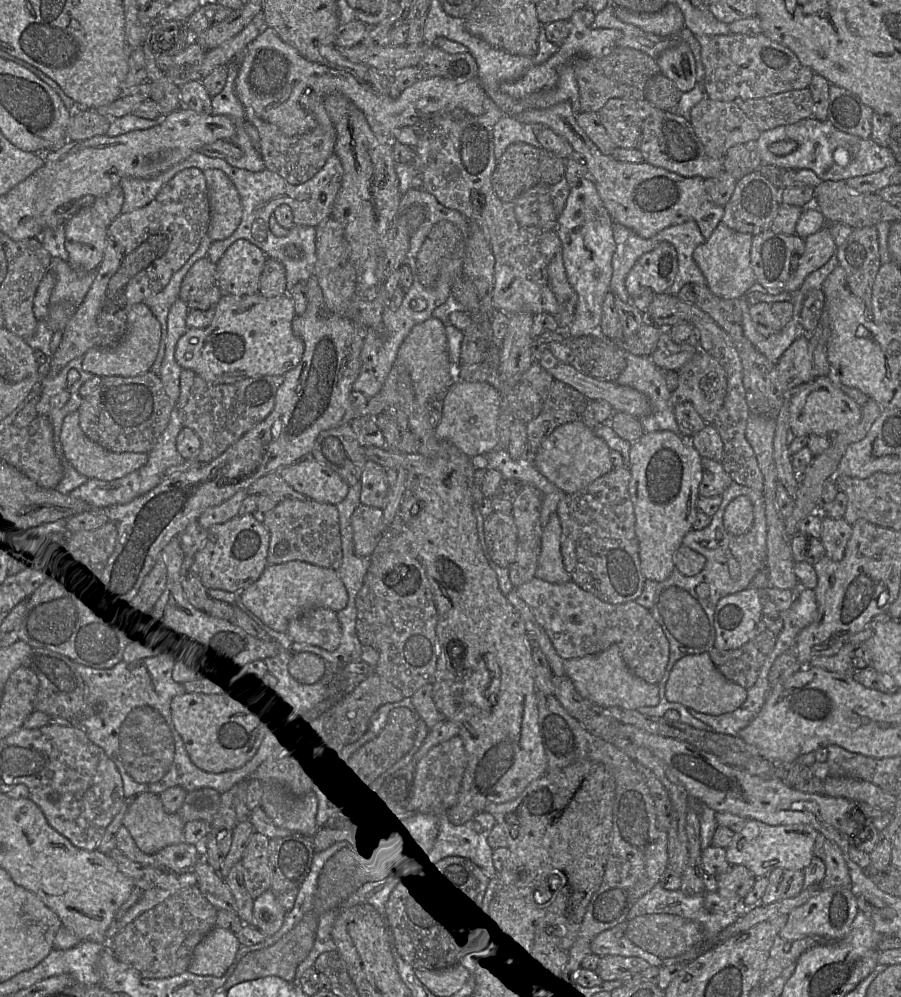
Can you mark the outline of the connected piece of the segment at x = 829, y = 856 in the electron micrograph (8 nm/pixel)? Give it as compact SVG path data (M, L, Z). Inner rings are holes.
M818 833L814 844L814 855L821 859L826 867L825 877L819 884L821 890L836 886L851 888L849 869L837 844Z

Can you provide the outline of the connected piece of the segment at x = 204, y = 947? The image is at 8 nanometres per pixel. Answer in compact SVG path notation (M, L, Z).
M215 926L196 946L187 971L221 977L232 964L240 945L236 934Z

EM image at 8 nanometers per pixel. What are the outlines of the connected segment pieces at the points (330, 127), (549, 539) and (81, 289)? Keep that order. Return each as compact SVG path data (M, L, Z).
M314 93L306 97L306 109L311 111L316 120L313 130L298 136L287 136L275 125L269 124L257 117L248 118L259 136L260 154L265 169L276 173L291 185L300 185L310 180L325 165L327 159L335 154L336 129L330 120L323 101Z
M557 512L550 515L542 531L541 551L535 577L549 583L563 584L571 581L561 553L562 528Z
M51 258L49 270L56 276L50 304L68 301L76 307L85 299L97 273L97 270L78 272L68 261L59 258Z

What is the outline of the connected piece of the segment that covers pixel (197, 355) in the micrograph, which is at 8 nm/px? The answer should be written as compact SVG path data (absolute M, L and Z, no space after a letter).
M259 292L241 296L223 294L216 304L215 316L212 323L205 328L188 328L185 334L179 338L175 350L175 359L182 368L194 371L204 380L213 384L231 384L253 376L284 375L299 364L305 348L303 340L293 332L292 322L295 316L294 302L290 294L283 294L272 298L264 297Z

